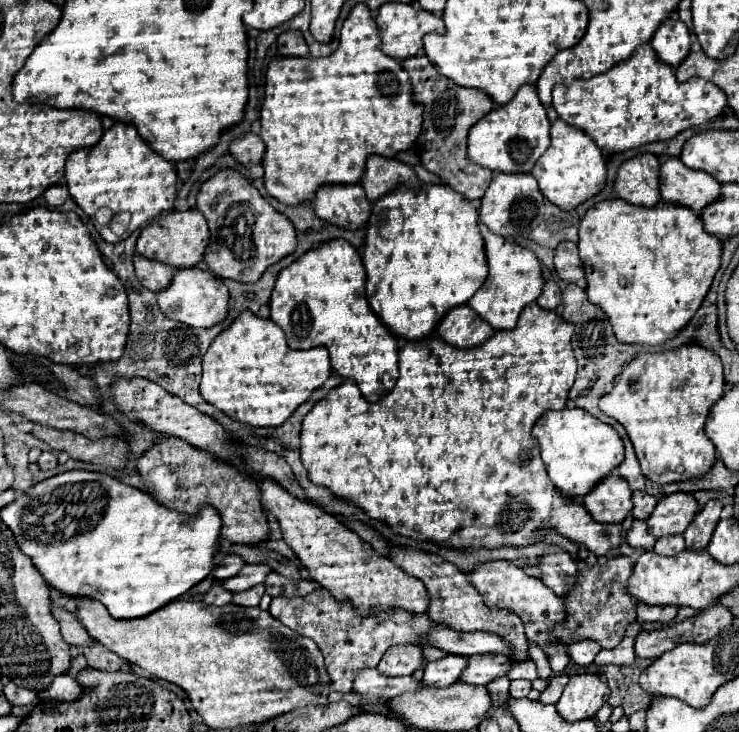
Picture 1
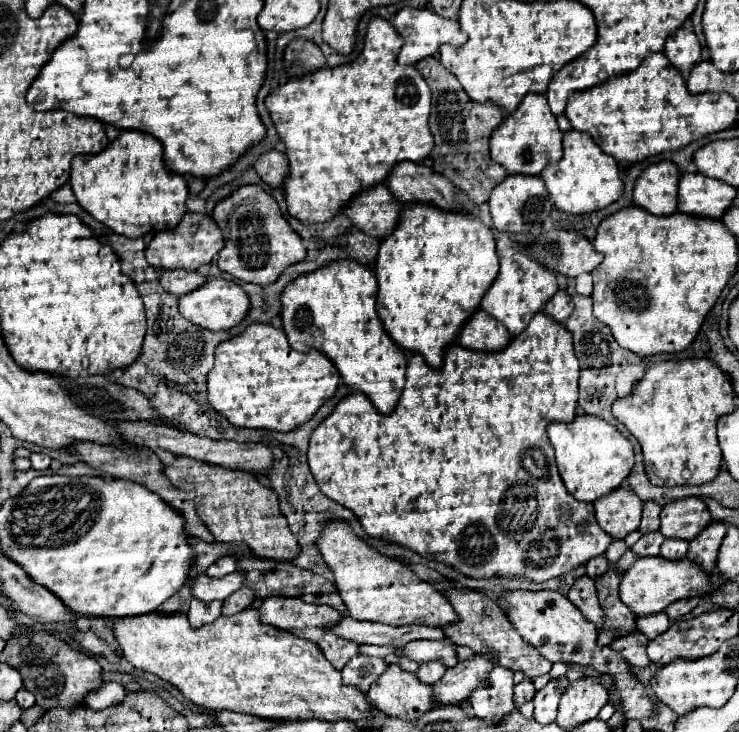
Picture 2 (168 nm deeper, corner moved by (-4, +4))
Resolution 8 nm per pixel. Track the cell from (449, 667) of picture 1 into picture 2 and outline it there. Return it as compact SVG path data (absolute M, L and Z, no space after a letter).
M436 661L436 663L428 663L428 665L420 665L416 677L422 681L422 683L428 683L428 685L434 685L442 679L442 675L446 673L446 665Z

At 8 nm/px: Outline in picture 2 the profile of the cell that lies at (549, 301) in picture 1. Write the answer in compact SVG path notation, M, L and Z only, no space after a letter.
M558 291L546 305L544 305L544 313L550 315L552 319L556 319L558 323L564 323L570 313L572 313L572 297L568 291Z

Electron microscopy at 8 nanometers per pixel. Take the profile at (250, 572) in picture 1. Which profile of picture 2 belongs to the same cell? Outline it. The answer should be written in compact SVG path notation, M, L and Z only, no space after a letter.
M234 571L226 577L208 577L208 575L198 575L194 579L194 587L192 587L192 595L202 599L202 601L214 601L220 599L224 601L226 597L230 597L234 591L238 591L244 585L246 573L244 571Z

